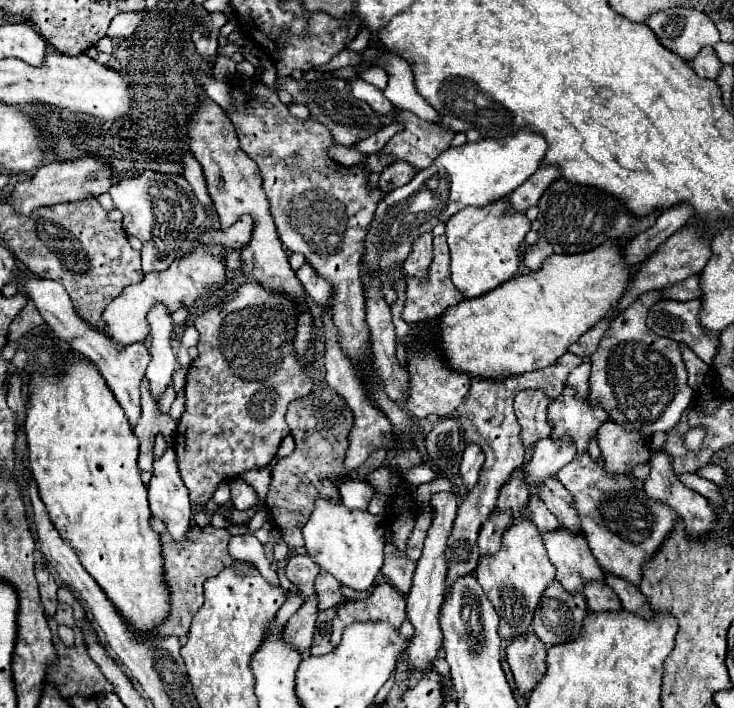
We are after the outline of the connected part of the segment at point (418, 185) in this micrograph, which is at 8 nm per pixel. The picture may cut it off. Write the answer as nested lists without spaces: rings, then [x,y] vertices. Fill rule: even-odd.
[[[522,128],[506,138],[484,138],[466,142],[458,148],[444,150],[430,168],[420,170],[414,180],[384,196],[378,204],[374,222],[366,234],[366,252],[362,262],[362,282],[368,284],[372,276],[380,276],[382,292],[388,304],[394,304],[396,292],[388,280],[392,266],[402,264],[412,250],[418,234],[430,232],[438,222],[448,222],[458,210],[466,206],[488,206],[500,198],[510,196],[522,182],[526,182],[542,164],[548,144],[538,132]]]

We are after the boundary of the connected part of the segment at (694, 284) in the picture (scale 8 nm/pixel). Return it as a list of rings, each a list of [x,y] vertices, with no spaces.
[[[694,274],[678,284],[672,284],[668,288],[662,290],[664,298],[668,300],[680,300],[680,302],[686,302],[686,300],[694,300],[694,298],[700,298],[702,296],[702,288],[700,288],[700,274]]]

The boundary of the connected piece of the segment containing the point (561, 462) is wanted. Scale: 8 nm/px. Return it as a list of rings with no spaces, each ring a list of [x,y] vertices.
[[[564,434],[562,438],[548,436],[538,440],[526,468],[526,482],[530,486],[530,492],[538,492],[538,486],[548,476],[554,476],[574,456],[576,456],[574,440],[568,434]]]

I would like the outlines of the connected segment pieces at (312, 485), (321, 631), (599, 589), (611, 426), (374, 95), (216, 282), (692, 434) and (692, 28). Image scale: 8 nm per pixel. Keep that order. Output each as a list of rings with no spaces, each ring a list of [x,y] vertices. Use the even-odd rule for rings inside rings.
[[[324,384],[314,388],[316,390],[312,390],[308,396],[298,398],[288,406],[286,422],[296,448],[288,458],[278,460],[274,466],[266,498],[266,506],[272,512],[274,524],[282,530],[284,542],[290,548],[302,546],[302,526],[308,522],[316,498],[340,500],[336,484],[346,476],[344,458],[348,452],[348,434],[354,426],[352,410],[342,396],[334,394],[334,390]]]
[[[334,606],[334,608],[324,610],[324,612],[318,614],[314,640],[312,640],[312,646],[310,646],[310,654],[312,656],[322,656],[322,654],[326,654],[326,652],[330,652],[334,648],[330,644],[330,622],[332,622],[336,610],[338,610],[338,606]]]
[[[586,582],[584,584],[584,598],[592,612],[610,612],[620,610],[618,596],[606,582]]]
[[[606,420],[598,428],[598,444],[606,470],[612,474],[630,474],[636,464],[644,464],[652,454],[640,432],[626,432],[612,420]]]
[[[354,78],[352,80],[352,92],[356,98],[364,100],[374,112],[378,112],[378,88],[374,88],[372,84],[368,84],[360,78]]]
[[[250,214],[240,216],[238,222],[234,222],[226,230],[204,230],[204,234],[192,246],[192,250],[188,254],[184,254],[182,258],[176,258],[168,270],[144,274],[142,282],[126,286],[124,292],[106,306],[106,310],[102,314],[102,320],[106,324],[104,336],[108,336],[116,344],[116,348],[126,348],[136,342],[144,344],[150,334],[150,324],[146,320],[150,308],[156,302],[160,302],[166,306],[168,314],[174,314],[178,308],[190,308],[198,298],[202,298],[210,290],[222,288],[228,282],[226,252],[228,250],[236,250],[236,252],[242,250],[250,242],[252,230],[254,230],[254,218]],[[212,246],[222,246],[224,254],[212,254],[210,252]]]
[[[692,428],[692,430],[686,434],[686,448],[688,448],[688,450],[698,450],[704,436],[706,436],[704,428]]]
[[[670,8],[658,12],[646,22],[656,34],[658,42],[682,60],[692,62],[702,46],[716,44],[718,28],[708,14],[690,8]]]

